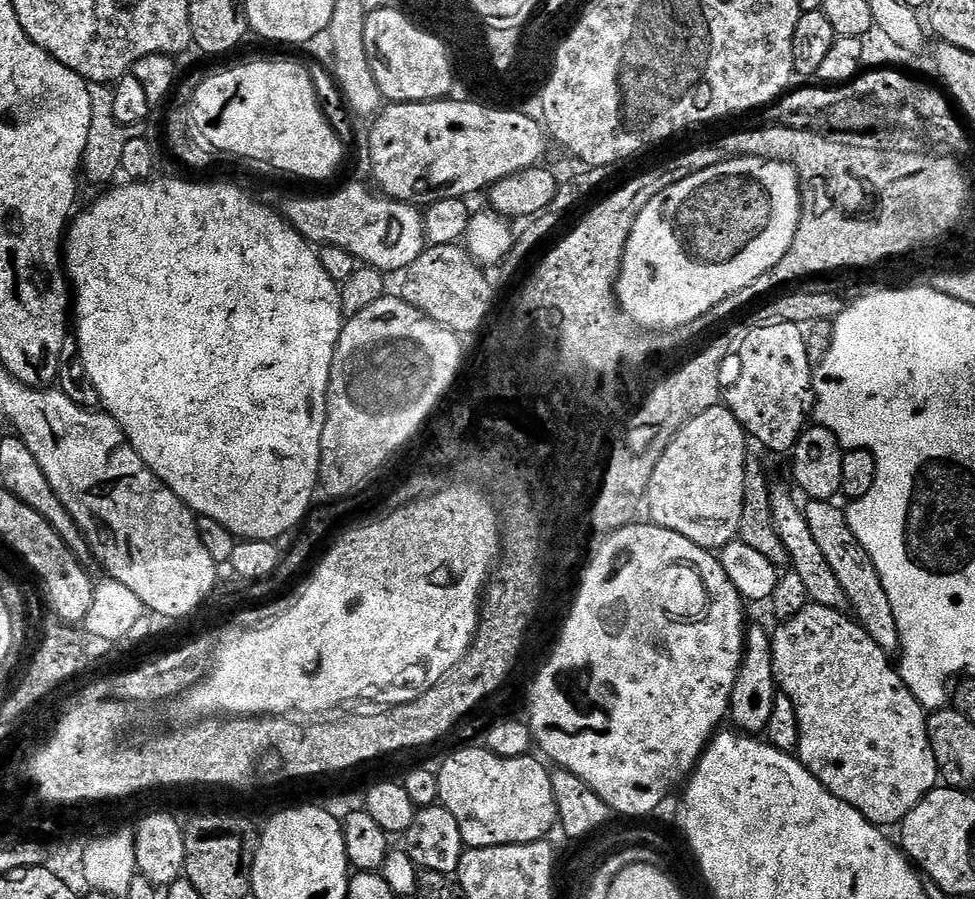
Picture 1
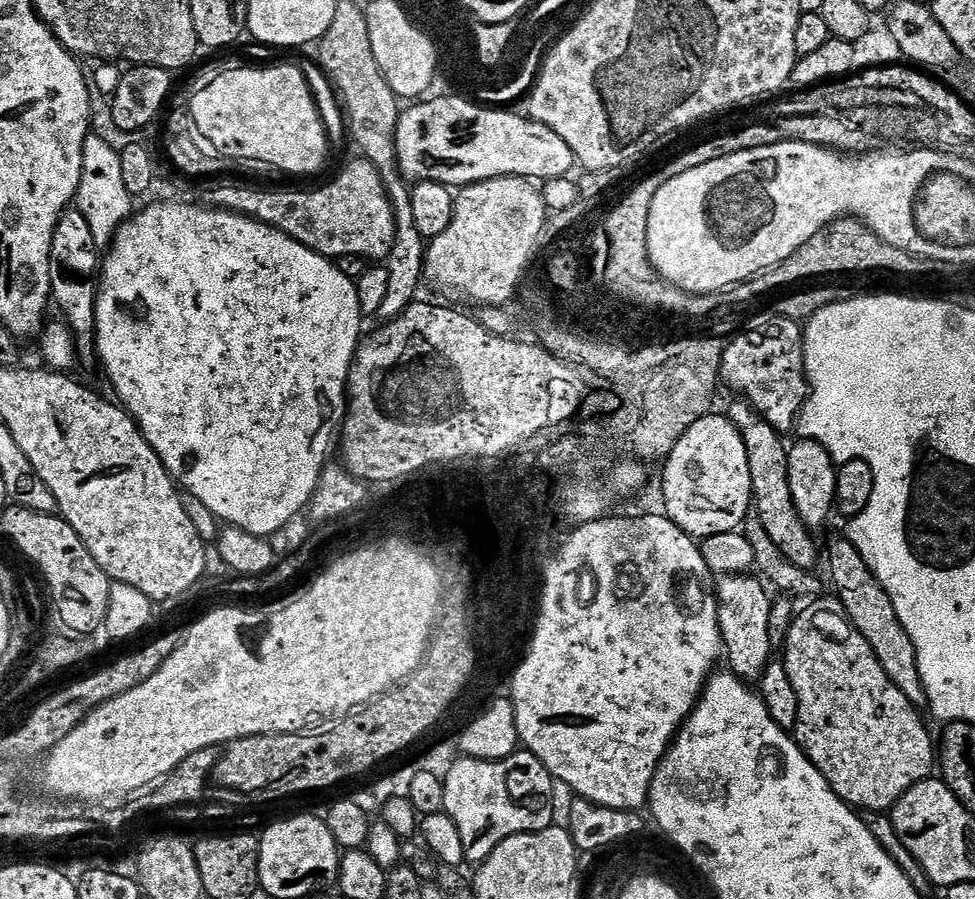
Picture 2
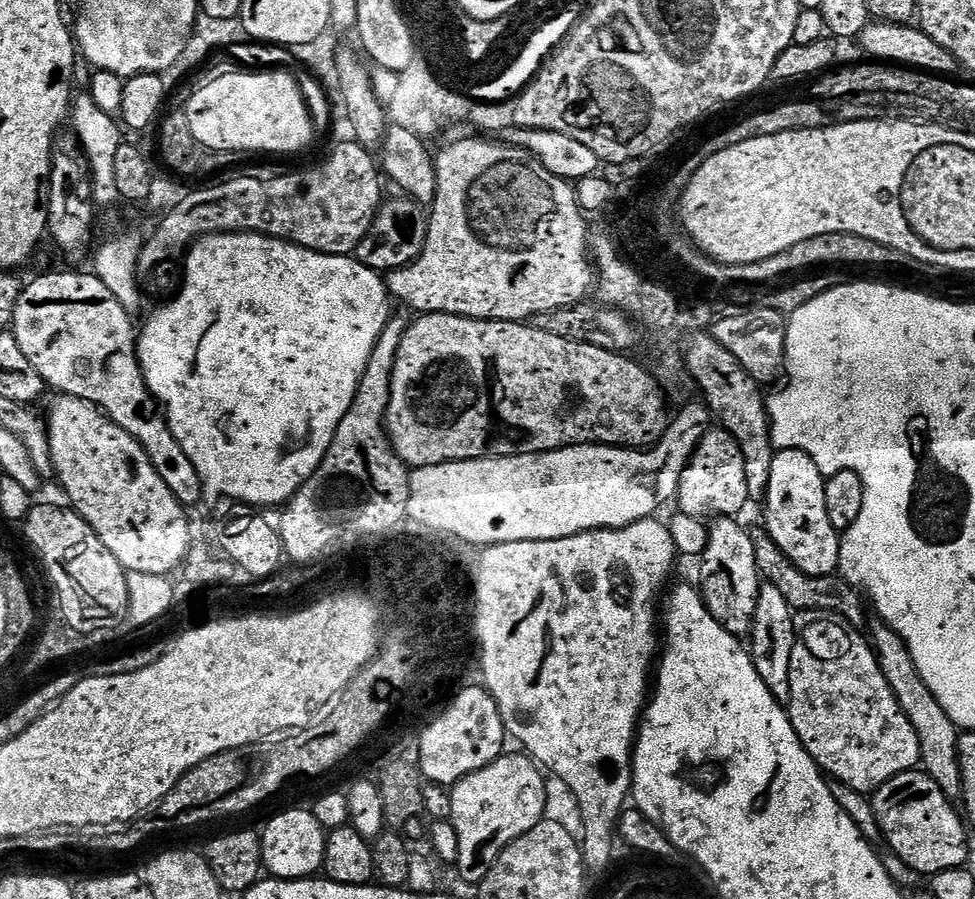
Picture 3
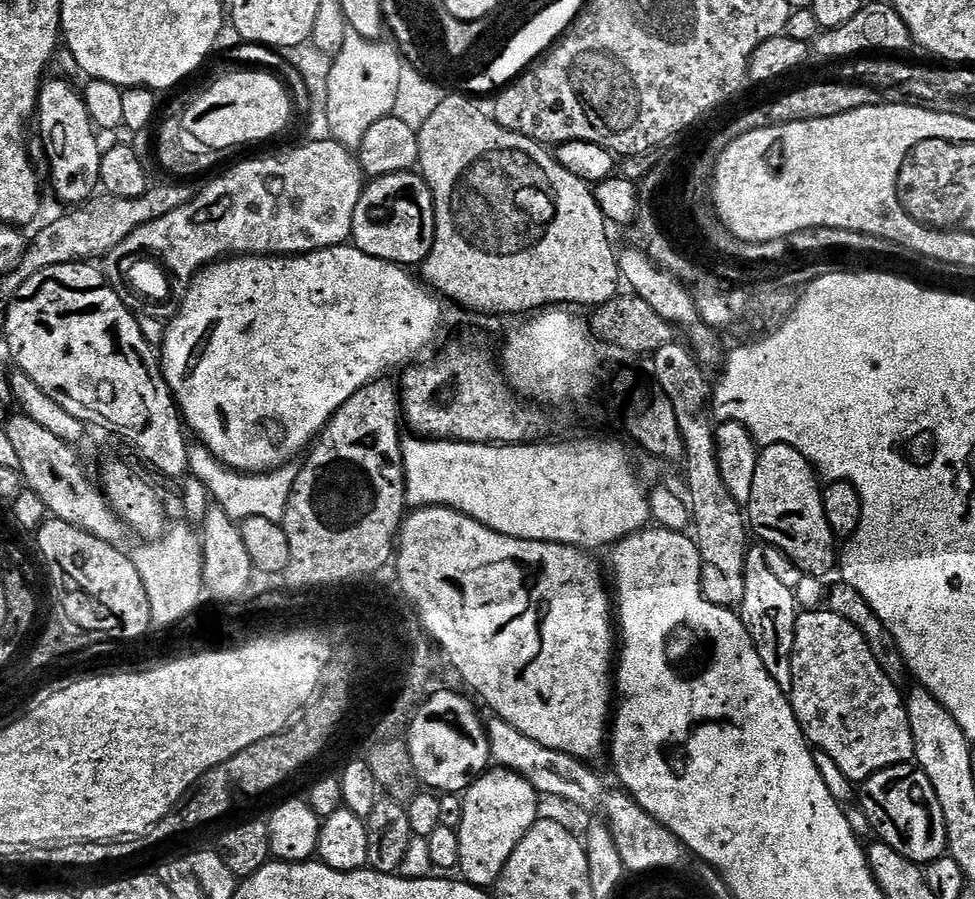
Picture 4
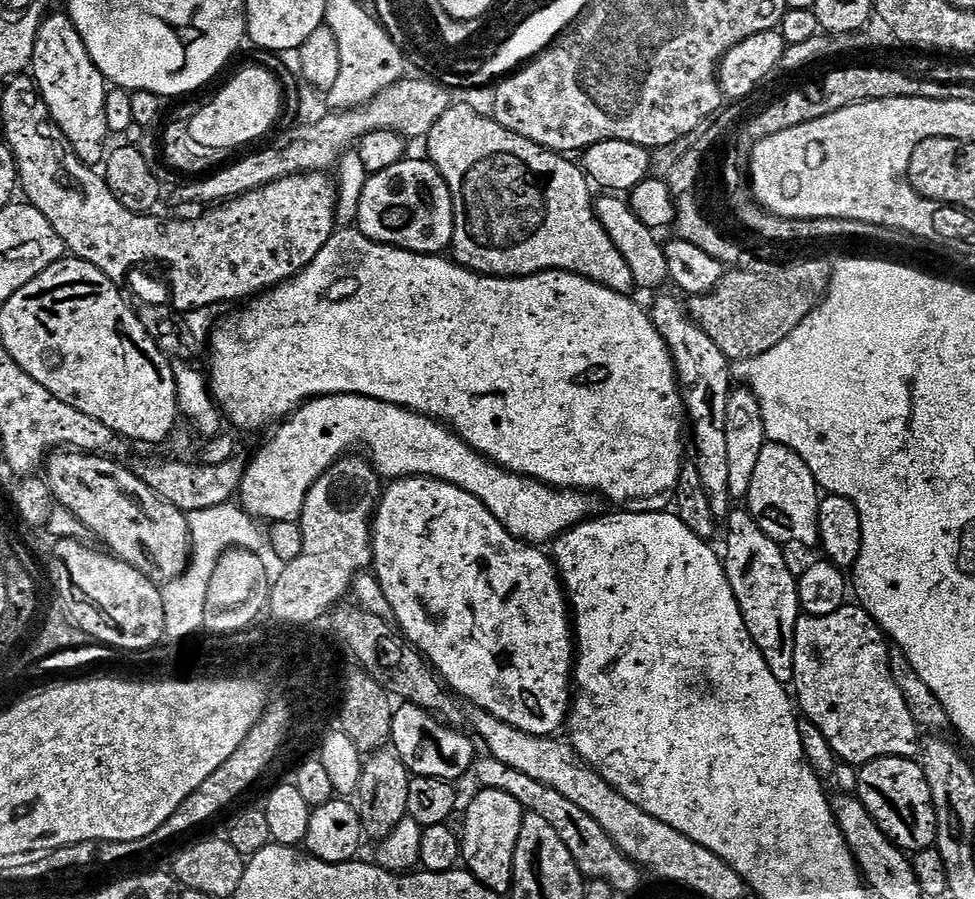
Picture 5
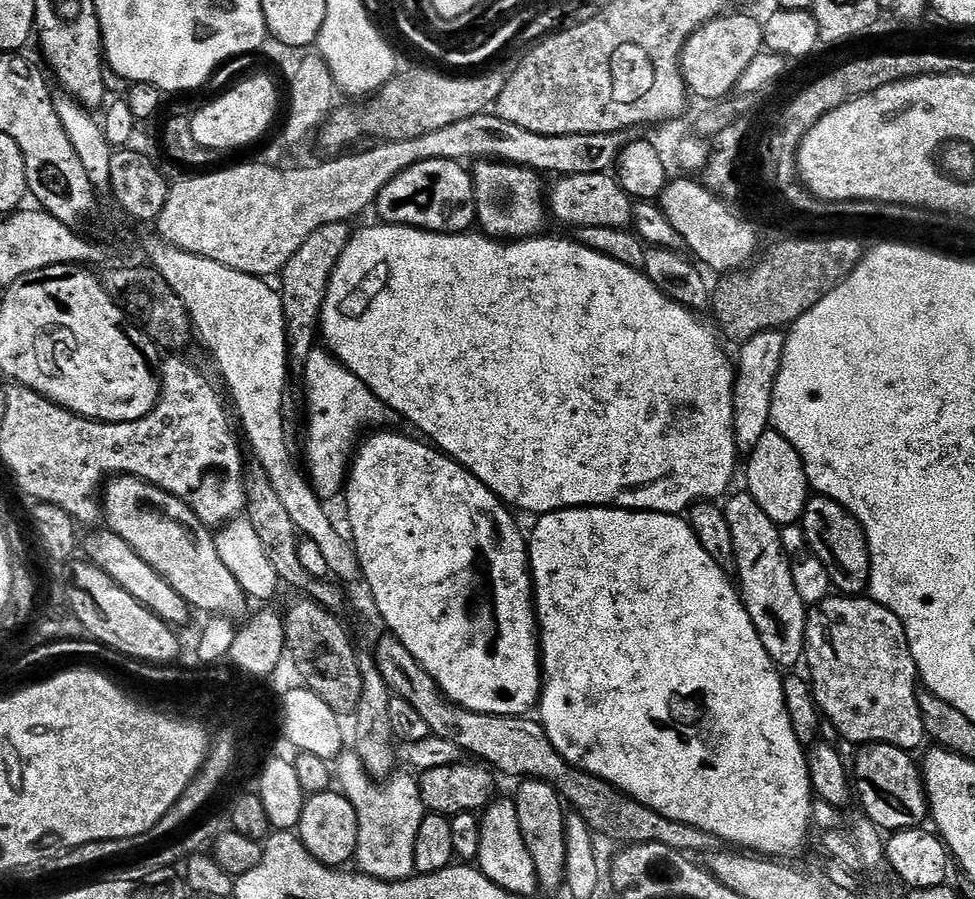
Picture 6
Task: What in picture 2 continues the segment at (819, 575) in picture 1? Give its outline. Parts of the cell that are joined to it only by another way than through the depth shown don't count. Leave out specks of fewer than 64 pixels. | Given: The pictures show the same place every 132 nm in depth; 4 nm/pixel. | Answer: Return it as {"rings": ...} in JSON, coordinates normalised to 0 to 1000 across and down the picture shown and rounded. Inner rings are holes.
{"rings":[[[762,443],[752,444],[752,449],[745,455],[747,468],[761,485],[761,496],[765,496],[765,509],[769,516],[769,536],[771,537],[771,558],[774,577],[782,581],[786,594],[790,594],[790,603],[802,612],[802,616],[814,630],[825,636],[833,636],[836,627],[843,623],[843,614],[837,611],[832,601],[830,588],[826,587],[816,573],[812,562],[812,551],[808,539],[808,498],[804,494],[805,486],[794,478],[788,469],[767,451]]]}

